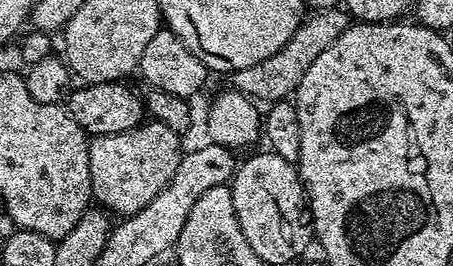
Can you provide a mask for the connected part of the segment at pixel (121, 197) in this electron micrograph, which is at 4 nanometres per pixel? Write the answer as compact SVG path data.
M152 119L136 125L131 131L92 138L89 142L92 200L110 214L121 213L117 215L122 218L147 207L147 203L171 183L171 175L175 175L183 156L181 141L171 127Z

